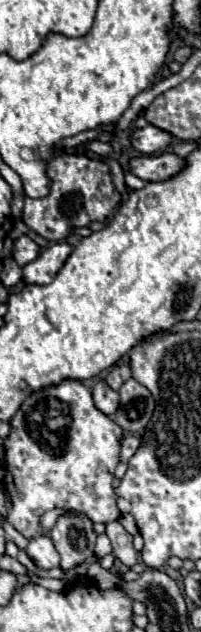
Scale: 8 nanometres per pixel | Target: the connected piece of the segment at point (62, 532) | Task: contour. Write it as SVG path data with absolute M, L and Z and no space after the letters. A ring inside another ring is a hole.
M70 510L56 520L56 526L50 532L54 546L60 554L62 570L70 570L80 566L90 554L94 554L96 532L92 528L92 520L80 512Z

